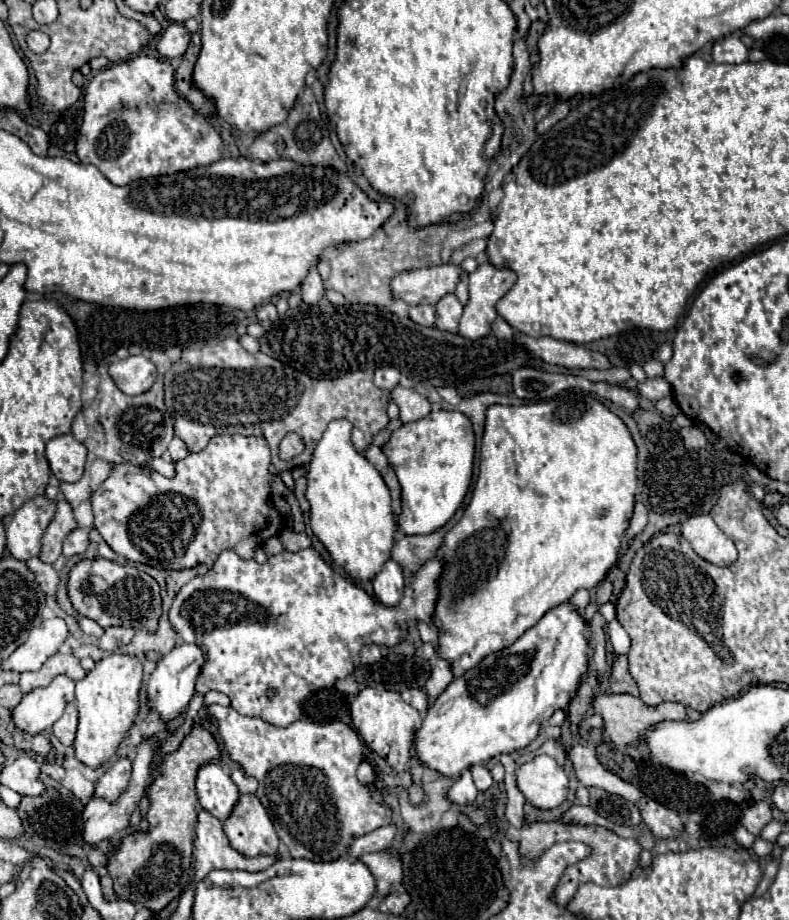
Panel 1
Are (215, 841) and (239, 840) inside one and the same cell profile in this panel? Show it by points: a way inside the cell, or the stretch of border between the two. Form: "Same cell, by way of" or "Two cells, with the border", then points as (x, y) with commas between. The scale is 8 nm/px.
Two cells, with the border (222, 820), (222, 828), (225, 832), (226, 840), (229, 842), (230, 848), (234, 849), (234, 852), (252, 858), (258, 856), (275, 856), (277, 858)

